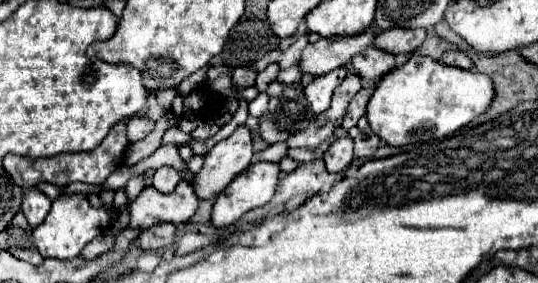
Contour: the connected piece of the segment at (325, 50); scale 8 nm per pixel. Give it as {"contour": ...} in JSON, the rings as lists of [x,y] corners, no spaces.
{"contour":[[[368,28],[358,36],[338,36],[338,38],[320,38],[314,44],[308,44],[300,58],[300,68],[306,74],[320,76],[340,66],[348,66],[350,60],[374,44],[376,30]]]}

